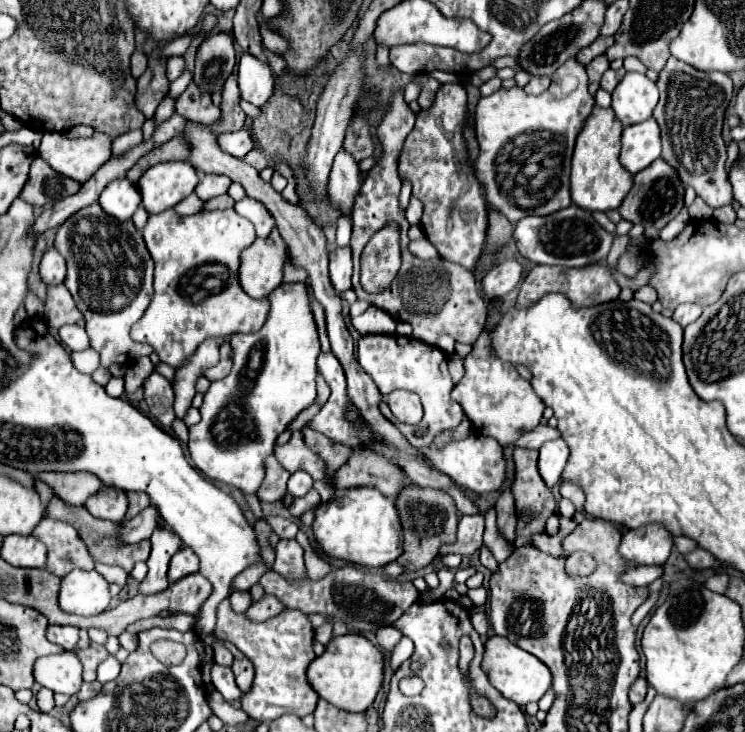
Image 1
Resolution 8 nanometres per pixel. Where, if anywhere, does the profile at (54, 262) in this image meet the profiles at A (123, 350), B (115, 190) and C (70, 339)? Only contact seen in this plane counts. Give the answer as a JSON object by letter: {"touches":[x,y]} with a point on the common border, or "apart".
{"A":{"touches":[64,260]},"B":"apart","C":"apart"}

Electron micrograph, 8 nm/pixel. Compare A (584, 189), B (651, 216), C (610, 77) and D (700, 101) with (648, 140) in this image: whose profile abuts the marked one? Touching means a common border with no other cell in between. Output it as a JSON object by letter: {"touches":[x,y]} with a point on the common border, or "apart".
{"A":{"touches":[619,155]},"B":{"touches":[647,166]},"C":"apart","D":{"touches":[659,134]}}

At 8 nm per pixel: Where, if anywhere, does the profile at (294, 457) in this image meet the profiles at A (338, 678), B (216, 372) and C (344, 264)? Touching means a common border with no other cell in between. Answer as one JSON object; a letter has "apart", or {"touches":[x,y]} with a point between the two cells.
{"A":"apart","B":"apart","C":"apart"}

